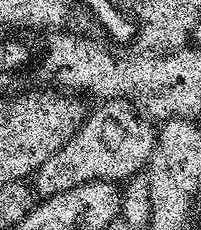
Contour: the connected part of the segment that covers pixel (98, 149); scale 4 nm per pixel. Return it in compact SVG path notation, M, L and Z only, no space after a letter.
M120 99L102 100L93 111L93 120L82 123L76 139L59 147L59 151L55 151L55 155L33 174L31 185L38 198L71 191L71 187L79 187L79 183L88 181L121 183L148 166L153 145L157 142L154 122L142 115L133 102Z

